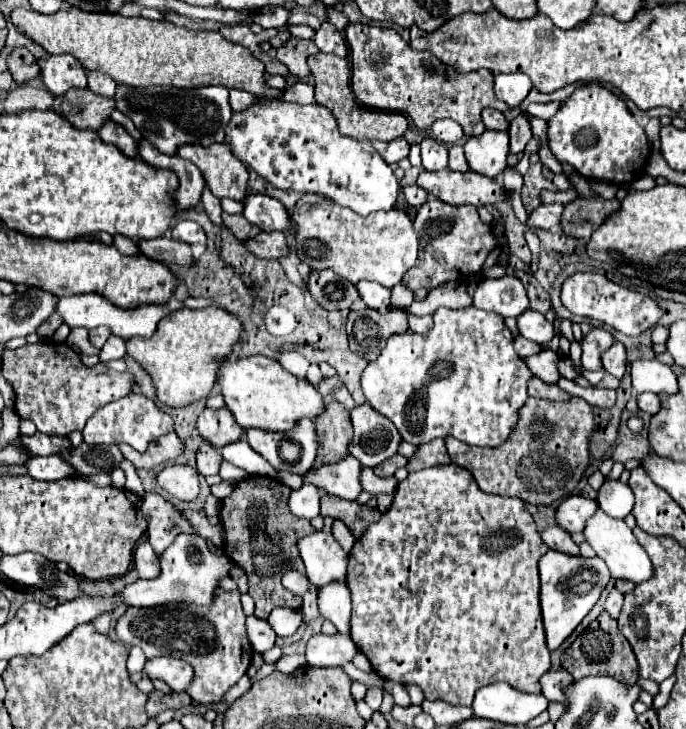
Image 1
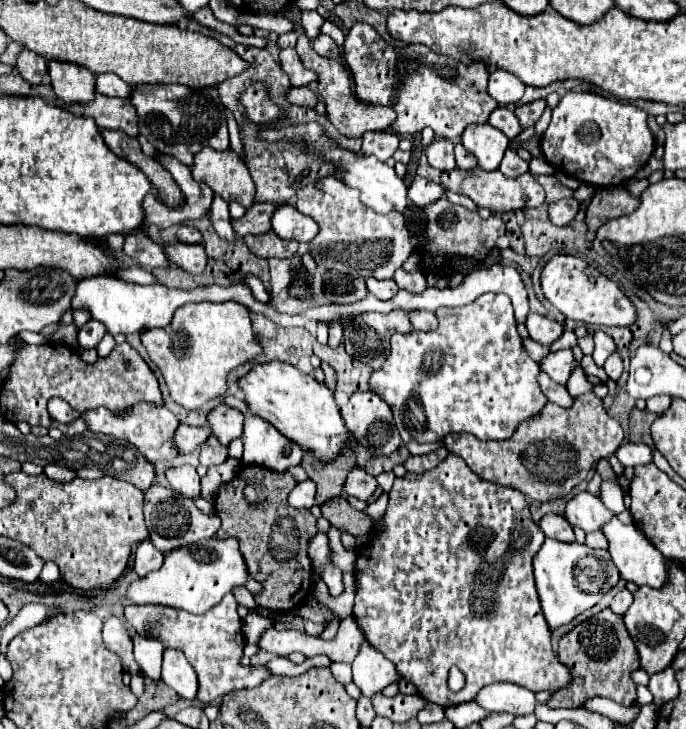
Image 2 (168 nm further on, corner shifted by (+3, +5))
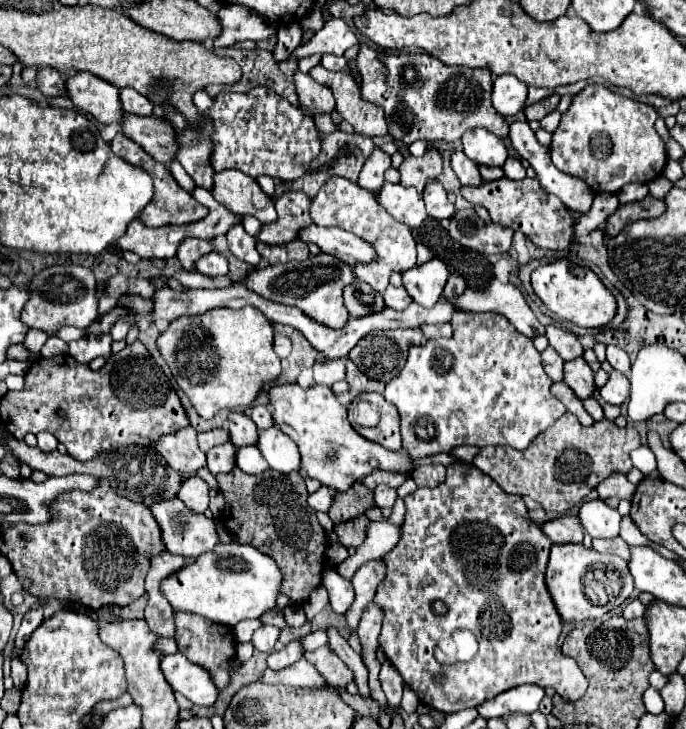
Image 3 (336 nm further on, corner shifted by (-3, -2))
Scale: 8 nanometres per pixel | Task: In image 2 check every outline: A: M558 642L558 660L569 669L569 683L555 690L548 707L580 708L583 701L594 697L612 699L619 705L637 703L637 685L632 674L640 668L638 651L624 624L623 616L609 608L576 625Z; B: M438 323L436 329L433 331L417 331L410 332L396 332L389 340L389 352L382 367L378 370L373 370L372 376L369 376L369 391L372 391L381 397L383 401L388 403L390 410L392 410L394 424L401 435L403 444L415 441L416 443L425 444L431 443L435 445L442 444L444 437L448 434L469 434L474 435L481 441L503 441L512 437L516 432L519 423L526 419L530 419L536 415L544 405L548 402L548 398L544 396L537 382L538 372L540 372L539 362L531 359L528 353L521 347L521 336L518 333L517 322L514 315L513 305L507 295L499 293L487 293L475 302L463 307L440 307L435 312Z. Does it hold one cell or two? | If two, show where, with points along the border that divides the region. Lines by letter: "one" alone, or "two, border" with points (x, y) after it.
A: one
B: one

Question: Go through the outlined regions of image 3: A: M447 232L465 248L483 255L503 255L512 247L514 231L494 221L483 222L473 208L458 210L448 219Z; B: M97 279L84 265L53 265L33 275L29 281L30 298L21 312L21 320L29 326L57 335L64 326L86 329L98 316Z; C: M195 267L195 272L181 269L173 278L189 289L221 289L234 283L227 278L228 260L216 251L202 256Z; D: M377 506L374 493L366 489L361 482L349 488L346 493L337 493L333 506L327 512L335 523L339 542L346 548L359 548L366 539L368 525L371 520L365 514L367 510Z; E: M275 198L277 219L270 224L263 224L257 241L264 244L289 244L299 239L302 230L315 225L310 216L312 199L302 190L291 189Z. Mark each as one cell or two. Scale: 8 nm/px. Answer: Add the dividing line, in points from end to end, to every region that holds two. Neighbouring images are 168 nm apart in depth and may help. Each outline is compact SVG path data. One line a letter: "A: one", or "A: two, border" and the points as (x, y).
A: one
B: one
C: two, border (196, 271), (206, 275), (226, 277)
D: two, border (363, 515), (349, 520), (335, 524)
E: one

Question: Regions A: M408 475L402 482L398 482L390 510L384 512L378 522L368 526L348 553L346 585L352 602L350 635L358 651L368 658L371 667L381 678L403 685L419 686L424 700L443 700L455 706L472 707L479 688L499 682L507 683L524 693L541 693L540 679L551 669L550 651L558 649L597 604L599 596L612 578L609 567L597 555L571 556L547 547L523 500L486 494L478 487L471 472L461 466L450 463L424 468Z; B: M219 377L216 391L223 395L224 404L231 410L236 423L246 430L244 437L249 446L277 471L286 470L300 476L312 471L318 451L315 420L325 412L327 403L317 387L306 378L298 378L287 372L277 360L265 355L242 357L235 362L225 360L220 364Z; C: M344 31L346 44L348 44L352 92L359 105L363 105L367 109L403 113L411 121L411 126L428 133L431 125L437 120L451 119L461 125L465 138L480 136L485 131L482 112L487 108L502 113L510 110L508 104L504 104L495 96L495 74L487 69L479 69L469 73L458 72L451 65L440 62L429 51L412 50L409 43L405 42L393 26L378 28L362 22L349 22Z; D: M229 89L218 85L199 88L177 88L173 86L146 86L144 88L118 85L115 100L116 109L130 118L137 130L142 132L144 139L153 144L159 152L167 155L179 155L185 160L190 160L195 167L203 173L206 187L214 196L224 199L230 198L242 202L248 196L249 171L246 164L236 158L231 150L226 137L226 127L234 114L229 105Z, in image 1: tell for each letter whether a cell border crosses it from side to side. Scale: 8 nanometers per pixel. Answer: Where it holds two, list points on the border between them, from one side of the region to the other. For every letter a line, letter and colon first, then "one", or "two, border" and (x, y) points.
A: two, border (549, 549), (538, 560), (537, 569), (538, 604), (545, 642), (550, 650)
B: two, border (314, 421), (309, 417), (302, 418), (288, 431), (256, 427), (246, 430)
C: one
D: two, border (225, 141), (216, 142), (208, 146), (198, 143), (184, 143), (177, 150), (177, 154)

